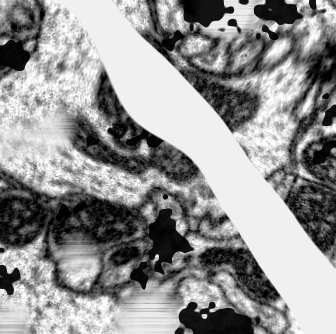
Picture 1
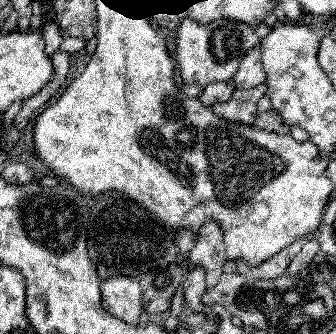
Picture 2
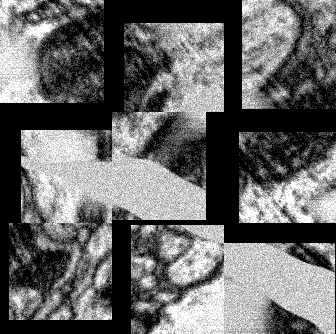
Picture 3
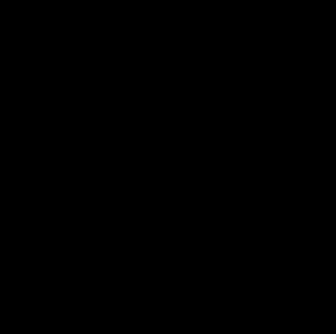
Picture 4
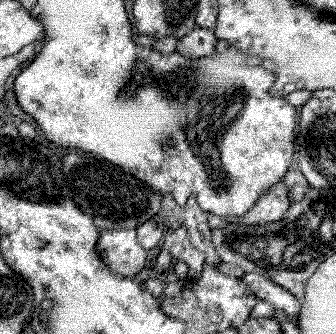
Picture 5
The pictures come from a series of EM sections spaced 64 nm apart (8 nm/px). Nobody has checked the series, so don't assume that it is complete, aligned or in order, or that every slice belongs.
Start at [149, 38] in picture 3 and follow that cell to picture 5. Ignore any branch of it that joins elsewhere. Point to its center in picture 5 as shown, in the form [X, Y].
[168, 45]

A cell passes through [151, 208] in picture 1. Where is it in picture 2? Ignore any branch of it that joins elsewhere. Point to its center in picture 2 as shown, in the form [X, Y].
[185, 242]

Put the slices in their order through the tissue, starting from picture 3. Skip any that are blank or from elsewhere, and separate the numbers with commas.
3, 5, 2, 1

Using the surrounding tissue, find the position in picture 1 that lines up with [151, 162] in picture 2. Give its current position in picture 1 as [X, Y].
[99, 164]

